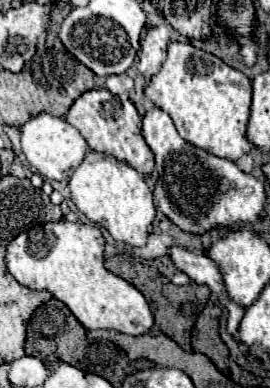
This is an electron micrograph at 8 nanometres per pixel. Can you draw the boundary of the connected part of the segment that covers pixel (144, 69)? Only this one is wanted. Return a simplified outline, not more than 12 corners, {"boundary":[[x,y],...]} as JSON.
{"boundary":[[152,27],[140,45],[138,71],[150,81],[166,59],[170,33]]}

